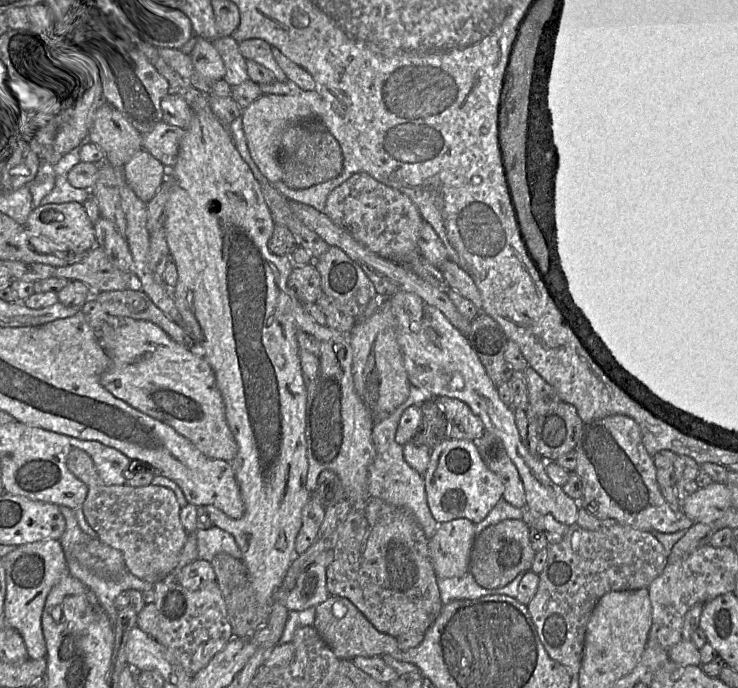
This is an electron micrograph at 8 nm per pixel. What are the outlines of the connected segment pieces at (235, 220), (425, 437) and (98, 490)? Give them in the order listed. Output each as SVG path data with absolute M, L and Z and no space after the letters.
M210 105L206 108L193 111L190 123L185 128L185 134L180 143L176 162L171 168L168 168L168 172L172 181L172 189L163 212L163 229L169 254L174 258L178 272L177 283L171 289L176 306L188 326L192 334L191 336L197 343L197 351L202 354L214 371L216 384L225 405L226 420L238 447L237 454L230 463L245 507L244 515L240 519L230 518L215 506L207 505L204 507L204 510L209 515L214 526L234 537L241 551L241 560L247 569L248 577L258 602L271 605L272 608L273 594L282 584L289 567L298 556L295 551L295 540L302 524L302 508L311 497L306 487L308 471L306 442L307 387L302 376L299 357L300 347L297 342L296 333L302 330L320 342L327 342L333 338L345 336L345 334L318 324L305 311L304 305L288 287L288 278L295 267L292 258L288 255L275 255L269 250L268 241L273 234L275 222L264 200L261 186L237 151L228 127L215 116Z
M435 400L426 401L420 405L421 422L412 438L417 446L425 446L432 450L448 439L448 420L443 409Z
M72 449L66 463L69 471L88 487L82 509L98 539L120 551L127 570L136 577L152 585L170 579L188 535L181 523L181 507L174 493L167 487L153 484L141 487L126 483L106 485L100 479L93 459L84 450Z

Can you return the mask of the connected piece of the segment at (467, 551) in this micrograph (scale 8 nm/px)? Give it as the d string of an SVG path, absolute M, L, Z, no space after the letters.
M461 518L438 524L429 551L438 578L461 578L469 571L475 524Z

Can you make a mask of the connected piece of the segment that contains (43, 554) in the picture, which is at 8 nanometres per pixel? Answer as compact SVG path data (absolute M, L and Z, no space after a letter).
M41 540L18 546L1 558L5 571L6 592L2 619L23 639L29 659L46 658L47 649L41 616L50 590L69 574L59 540Z

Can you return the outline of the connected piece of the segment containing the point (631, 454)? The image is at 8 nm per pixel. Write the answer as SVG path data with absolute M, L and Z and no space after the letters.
M611 415L584 423L575 447L577 465L575 473L583 485L580 506L601 520L613 519L616 523L646 532L674 533L688 530L694 523L682 511L674 511L663 498L653 458L645 449L638 424L624 415Z

